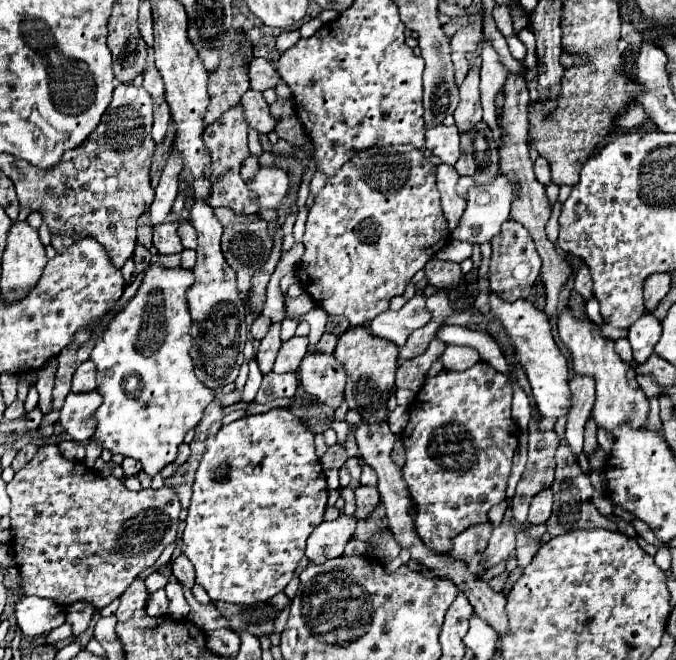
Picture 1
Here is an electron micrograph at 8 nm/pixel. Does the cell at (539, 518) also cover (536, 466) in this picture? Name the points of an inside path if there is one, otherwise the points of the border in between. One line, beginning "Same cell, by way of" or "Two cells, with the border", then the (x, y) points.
Two cells, with the border (528, 523), (528, 513), (532, 499), (539, 492), (545, 490), (545, 488), (551, 487)

